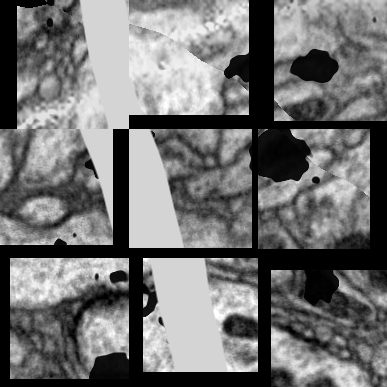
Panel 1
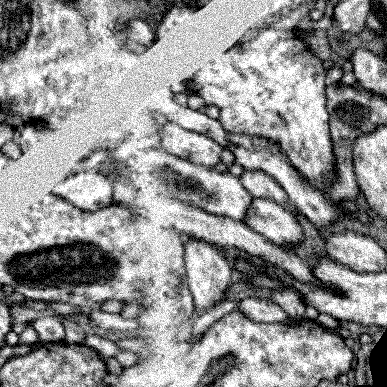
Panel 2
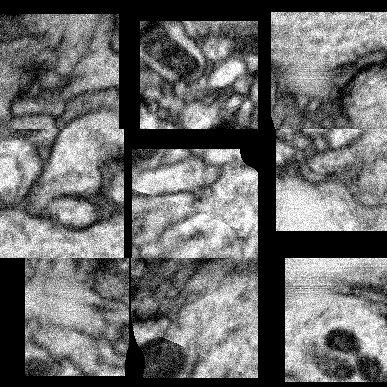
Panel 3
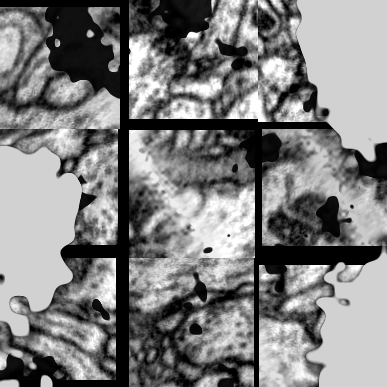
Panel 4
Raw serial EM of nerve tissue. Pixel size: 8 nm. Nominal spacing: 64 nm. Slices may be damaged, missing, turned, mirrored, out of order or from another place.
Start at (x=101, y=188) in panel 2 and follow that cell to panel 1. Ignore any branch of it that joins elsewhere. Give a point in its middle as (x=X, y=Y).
(x=337, y=197)

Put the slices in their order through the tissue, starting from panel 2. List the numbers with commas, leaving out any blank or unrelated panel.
2, 1, 3, 4

